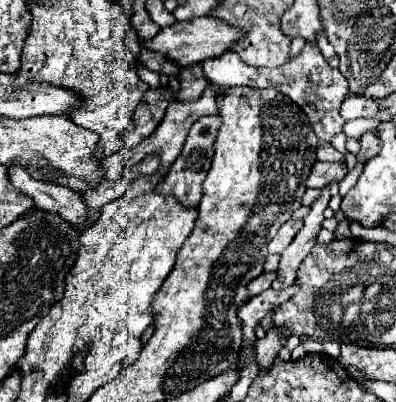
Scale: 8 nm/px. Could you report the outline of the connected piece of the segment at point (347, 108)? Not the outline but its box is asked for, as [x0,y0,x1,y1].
[341,95,379,121]

